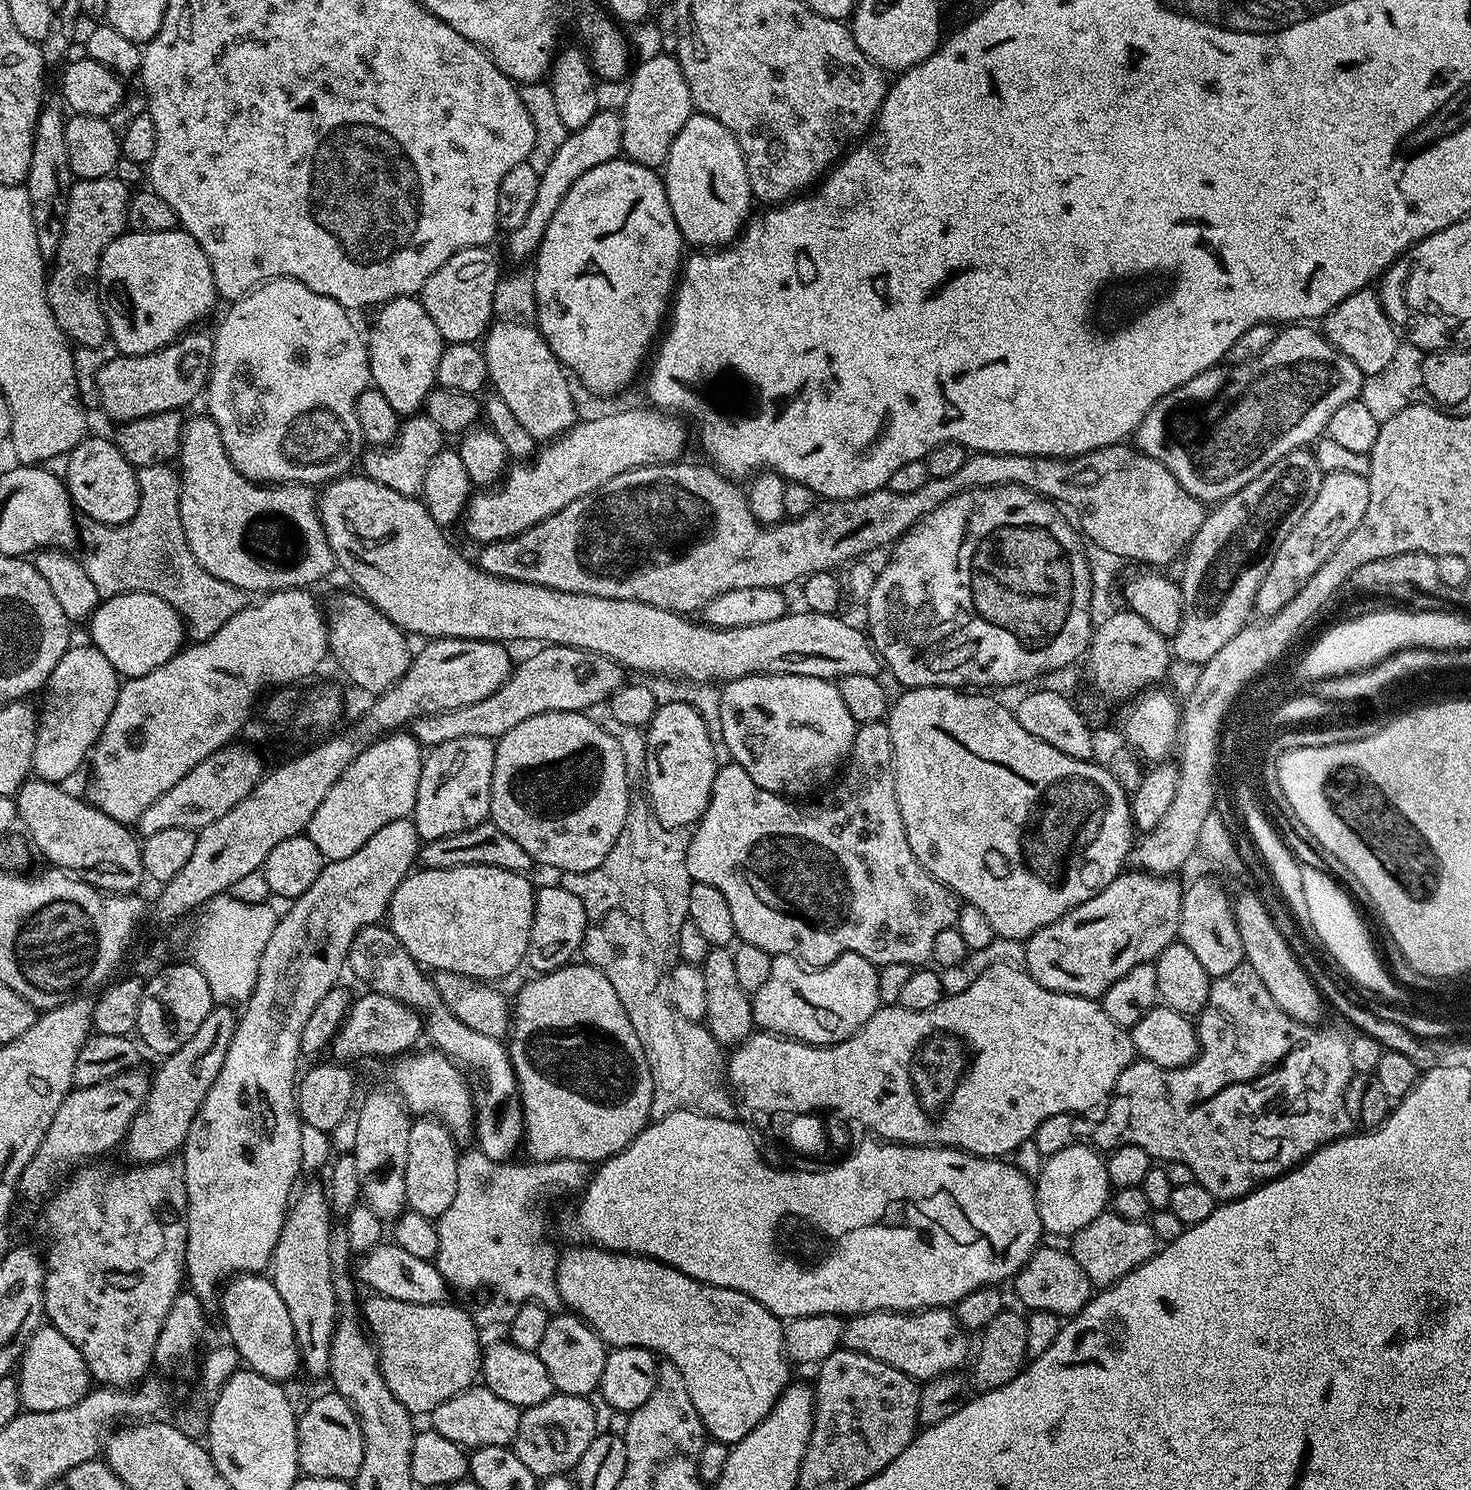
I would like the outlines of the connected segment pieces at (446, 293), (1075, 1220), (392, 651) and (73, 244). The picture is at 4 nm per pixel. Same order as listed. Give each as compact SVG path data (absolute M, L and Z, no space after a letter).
M491 247L458 250L430 278L426 278L418 299L424 305L426 314L438 326L438 334L450 344L476 344L487 333L493 323L494 296L496 284L502 277L500 264Z
M1071 1144L1066 1150L1058 1150L1058 1154L1047 1157L1040 1168L1040 1177L1035 1177L1038 1218L1045 1233L1071 1237L1072 1233L1090 1226L1090 1222L1109 1207L1110 1185L1105 1157L1099 1156L1095 1147L1085 1144Z
M359 594L336 596L326 608L328 650L331 659L357 684L371 694L392 688L412 665L413 649L408 649L409 637L390 618L386 618L370 601Z
M115 174L94 178L93 180L76 180L68 195L62 238L54 257L56 265L53 268L51 265L50 275L48 276L48 301L58 326L67 334L73 345L79 346L81 344L84 348L96 348L103 340L109 339L108 319L104 313L104 305L100 298L100 286L96 275L99 273L100 259L106 250L106 246L110 246L110 242L114 242L118 237L123 236L128 228L129 195L129 185L122 183Z

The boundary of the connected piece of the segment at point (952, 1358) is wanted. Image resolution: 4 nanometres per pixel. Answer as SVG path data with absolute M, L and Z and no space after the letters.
M951 1307L926 1308L915 1312L857 1312L844 1326L843 1347L854 1350L858 1354L866 1354L870 1358L878 1358L878 1362L886 1362L894 1366L894 1370L902 1370L917 1382L925 1382L936 1376L955 1373L963 1369L964 1359L968 1356L969 1333L964 1331L956 1321L956 1313Z

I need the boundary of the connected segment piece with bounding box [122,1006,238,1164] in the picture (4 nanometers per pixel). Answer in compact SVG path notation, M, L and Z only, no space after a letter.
M213 1006L202 1026L194 1030L194 1038L163 1057L160 1073L151 1077L146 1102L122 1141L122 1149L132 1164L153 1164L183 1149L186 1134L190 1134L190 1122L194 1122L194 1114L198 1114L210 1086L214 1086L214 1078L218 1078L218 1070L222 1070L237 1019L235 1007Z

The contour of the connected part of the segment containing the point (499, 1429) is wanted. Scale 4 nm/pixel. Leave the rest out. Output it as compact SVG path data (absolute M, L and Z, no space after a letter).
M473 1386L454 1394L446 1402L442 1402L431 1412L431 1431L442 1434L442 1438L450 1438L450 1442L471 1450L482 1446L511 1445L518 1434L518 1422L521 1409L514 1407L510 1402L498 1398L490 1389L483 1386Z

